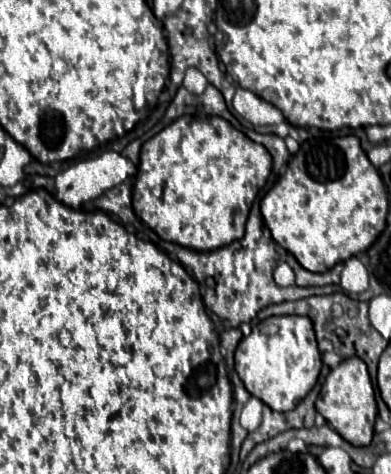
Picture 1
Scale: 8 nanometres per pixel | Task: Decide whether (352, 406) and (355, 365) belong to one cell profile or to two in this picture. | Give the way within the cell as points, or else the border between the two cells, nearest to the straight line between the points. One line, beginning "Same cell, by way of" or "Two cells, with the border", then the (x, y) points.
Same cell, by way of (346, 376)

